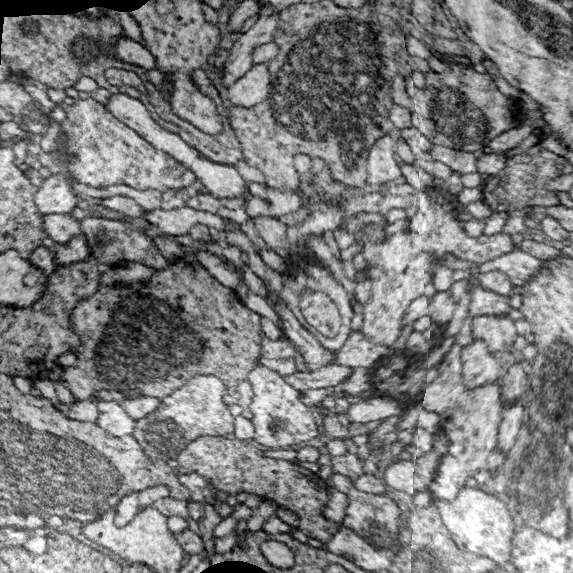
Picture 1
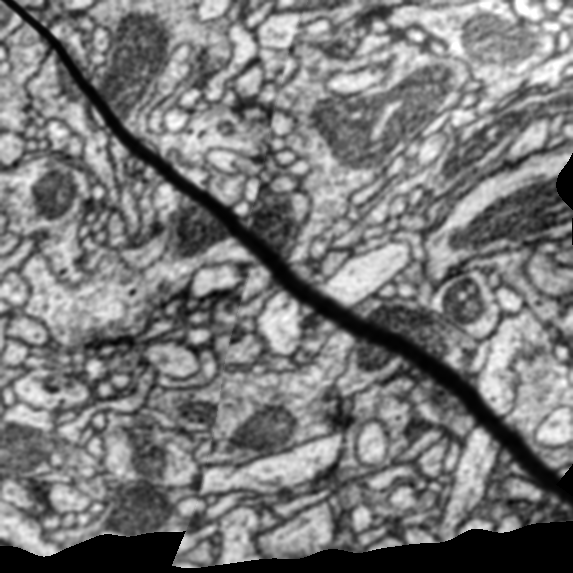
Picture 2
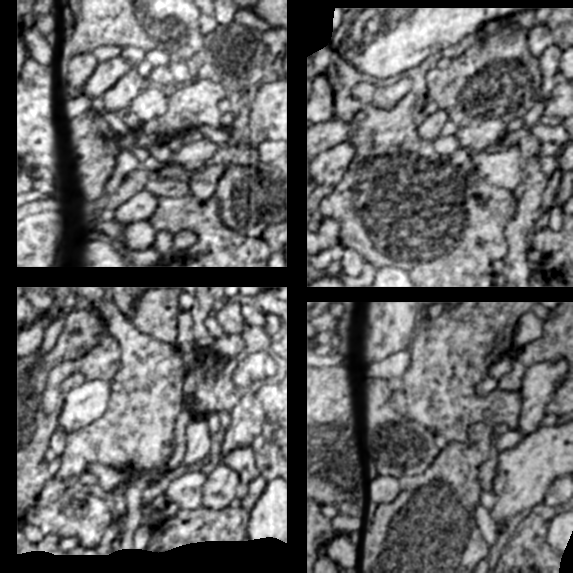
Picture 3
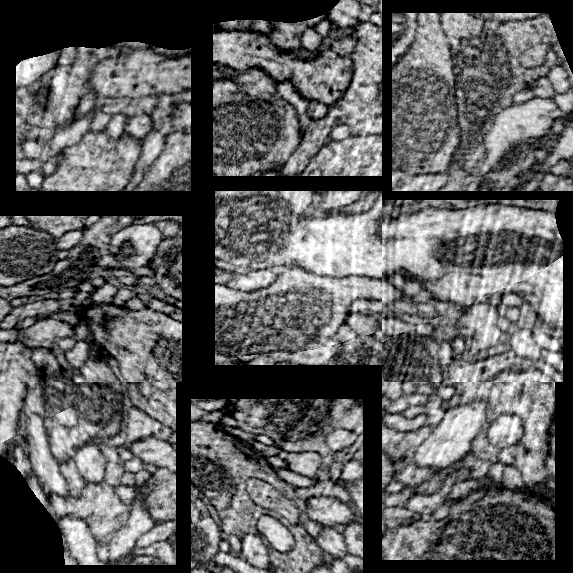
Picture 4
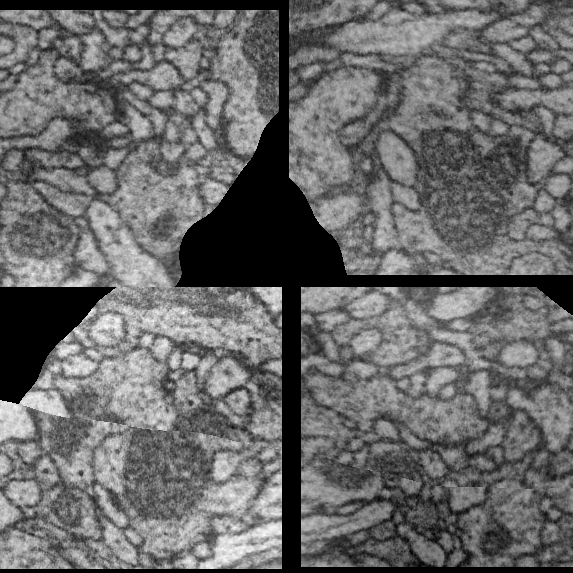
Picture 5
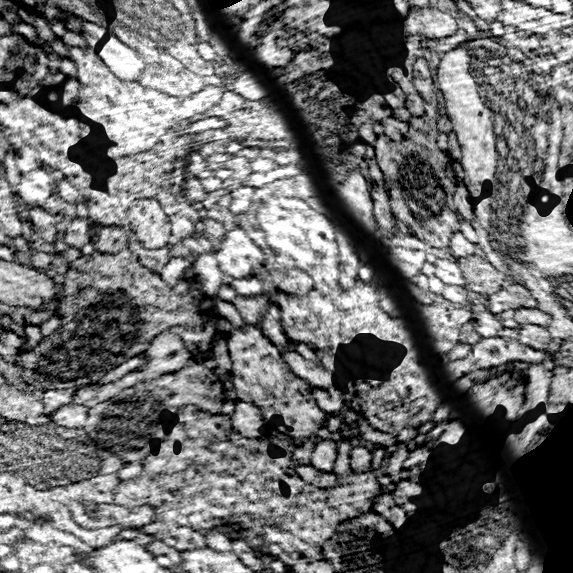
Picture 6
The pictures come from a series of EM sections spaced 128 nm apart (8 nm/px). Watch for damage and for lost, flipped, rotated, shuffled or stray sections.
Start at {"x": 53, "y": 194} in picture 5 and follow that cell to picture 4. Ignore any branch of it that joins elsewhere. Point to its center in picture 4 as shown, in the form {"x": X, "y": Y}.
{"x": 139, "y": 425}

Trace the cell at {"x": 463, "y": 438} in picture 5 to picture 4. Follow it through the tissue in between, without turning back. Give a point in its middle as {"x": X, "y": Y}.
{"x": 242, "y": 126}

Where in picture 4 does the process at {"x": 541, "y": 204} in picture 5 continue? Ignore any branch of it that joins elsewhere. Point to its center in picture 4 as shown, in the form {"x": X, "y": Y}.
{"x": 254, "y": 551}

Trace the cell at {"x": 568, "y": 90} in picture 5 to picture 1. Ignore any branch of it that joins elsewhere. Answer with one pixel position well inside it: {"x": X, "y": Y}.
{"x": 403, "y": 270}

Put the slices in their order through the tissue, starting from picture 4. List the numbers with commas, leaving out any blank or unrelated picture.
4, 2, 6, 3, 1, 5

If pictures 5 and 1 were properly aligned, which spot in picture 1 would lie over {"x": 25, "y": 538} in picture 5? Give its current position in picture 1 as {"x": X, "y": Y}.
{"x": 84, "y": 190}

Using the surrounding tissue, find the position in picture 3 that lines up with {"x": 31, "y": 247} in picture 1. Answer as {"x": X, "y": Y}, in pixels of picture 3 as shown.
{"x": 238, "y": 517}

